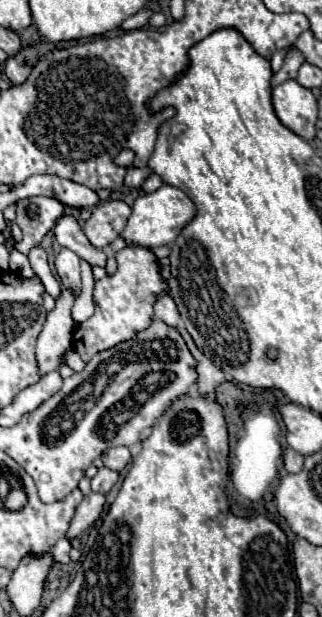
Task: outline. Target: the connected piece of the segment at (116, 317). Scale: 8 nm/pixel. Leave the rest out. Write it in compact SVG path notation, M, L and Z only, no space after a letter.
M126 247L126 249L122 249L122 251L116 253L116 261L118 261L116 273L106 275L104 279L96 281L96 285L94 285L94 305L96 305L94 315L92 315L88 321L80 323L80 325L74 329L74 351L82 357L84 363L88 363L96 353L106 351L106 349L110 349L110 347L114 347L114 345L118 345L118 343L122 343L122 341L128 341L128 339L132 339L138 331L144 331L146 327L150 327L150 323L152 323L152 319L154 319L154 303L156 303L158 295L160 295L162 291L166 291L166 293L170 295L170 291L168 291L168 281L162 279L158 259L154 257L154 253L152 253L150 249Z

